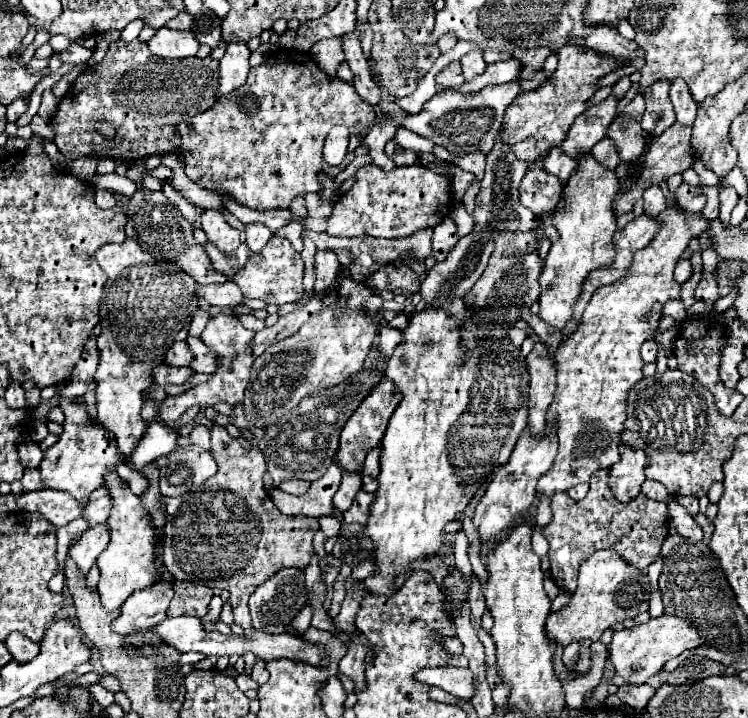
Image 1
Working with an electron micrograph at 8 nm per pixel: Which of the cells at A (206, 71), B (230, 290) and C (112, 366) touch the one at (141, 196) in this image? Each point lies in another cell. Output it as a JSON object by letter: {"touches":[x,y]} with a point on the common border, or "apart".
{"A":"apart","B":{"touches":[214,283]},"C":{"touches":[183,270]}}

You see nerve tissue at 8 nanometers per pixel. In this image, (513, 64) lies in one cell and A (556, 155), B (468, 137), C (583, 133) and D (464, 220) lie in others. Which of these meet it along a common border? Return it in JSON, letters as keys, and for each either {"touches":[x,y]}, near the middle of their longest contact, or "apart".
{"A":"apart","B":{"touches":[486,86]},"C":"apart","D":"apart"}

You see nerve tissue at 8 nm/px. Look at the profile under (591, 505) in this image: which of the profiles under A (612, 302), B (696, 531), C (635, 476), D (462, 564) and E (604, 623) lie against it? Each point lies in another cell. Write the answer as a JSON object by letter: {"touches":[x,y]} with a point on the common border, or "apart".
{"A":{"touches":[597,470]},"B":{"touches":[667,513]},"C":{"touches":[614,494]},"D":"apart","E":{"touches":[606,549]}}

